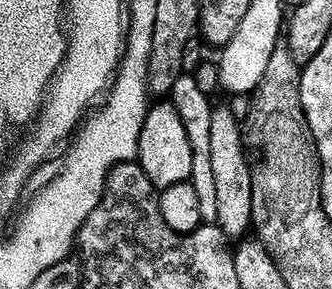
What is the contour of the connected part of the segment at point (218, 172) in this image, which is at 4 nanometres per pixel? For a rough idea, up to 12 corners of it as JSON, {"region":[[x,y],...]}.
{"region":[[214,106],[208,157],[216,225],[227,239],[251,229],[252,176],[242,122]]}

